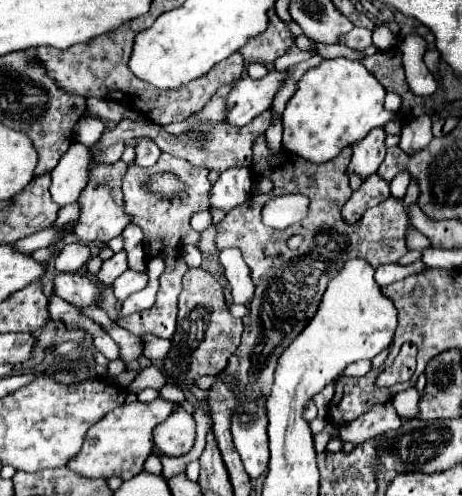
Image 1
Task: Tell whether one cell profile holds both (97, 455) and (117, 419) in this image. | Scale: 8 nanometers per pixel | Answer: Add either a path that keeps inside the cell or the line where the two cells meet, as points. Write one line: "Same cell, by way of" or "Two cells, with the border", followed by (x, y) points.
Same cell, by way of (110, 437)

